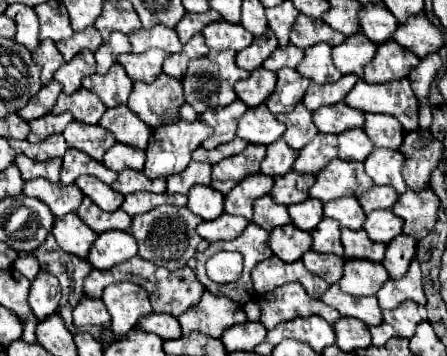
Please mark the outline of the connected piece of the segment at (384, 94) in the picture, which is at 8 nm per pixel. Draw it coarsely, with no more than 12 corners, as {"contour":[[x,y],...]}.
{"contour":[[408,78],[370,86],[360,80],[344,102],[390,114],[418,130],[418,102]]}

